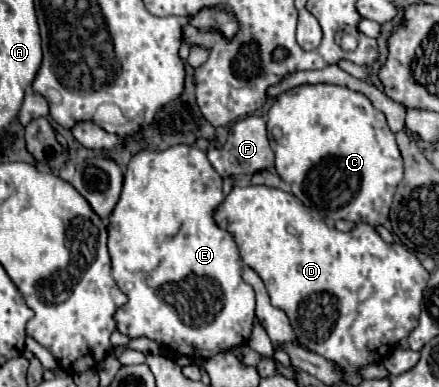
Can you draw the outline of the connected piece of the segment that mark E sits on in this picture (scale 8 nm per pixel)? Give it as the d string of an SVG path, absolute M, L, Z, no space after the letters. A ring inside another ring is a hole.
M178 144L178 146L170 146L168 150L162 150L162 152L142 150L132 156L132 160L128 162L126 174L124 174L124 188L122 188L120 200L108 218L108 252L112 258L112 274L114 274L118 288L128 296L128 302L124 306L120 306L120 310L116 310L116 314L114 314L116 328L124 336L128 336L130 340L142 338L142 336L150 338L162 346L172 348L174 352L178 352L182 356L188 356L190 360L204 360L204 358L210 358L212 354L226 352L226 350L232 350L232 348L248 342L248 338L252 334L252 320L254 320L254 290L252 290L252 286L248 286L242 280L244 264L242 264L242 258L240 258L240 252L238 252L238 246L236 246L232 234L228 230L218 228L218 224L214 222L214 212L222 200L224 200L224 194L222 194L220 174L208 162L206 152L202 152L194 146Z

